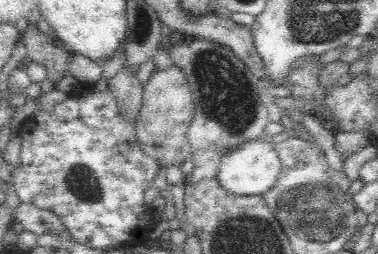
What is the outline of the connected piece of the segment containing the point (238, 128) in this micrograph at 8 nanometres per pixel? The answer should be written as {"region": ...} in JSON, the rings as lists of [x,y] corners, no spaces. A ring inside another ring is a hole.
{"region":[[[190,37],[181,44],[175,44],[168,52],[174,65],[185,74],[192,99],[195,101],[194,118],[186,135],[192,147],[194,170],[185,181],[215,178],[220,163],[219,157],[242,143],[259,140],[265,126],[270,123],[267,108],[259,97],[259,83],[257,83],[259,79],[233,51],[207,39]]]}

